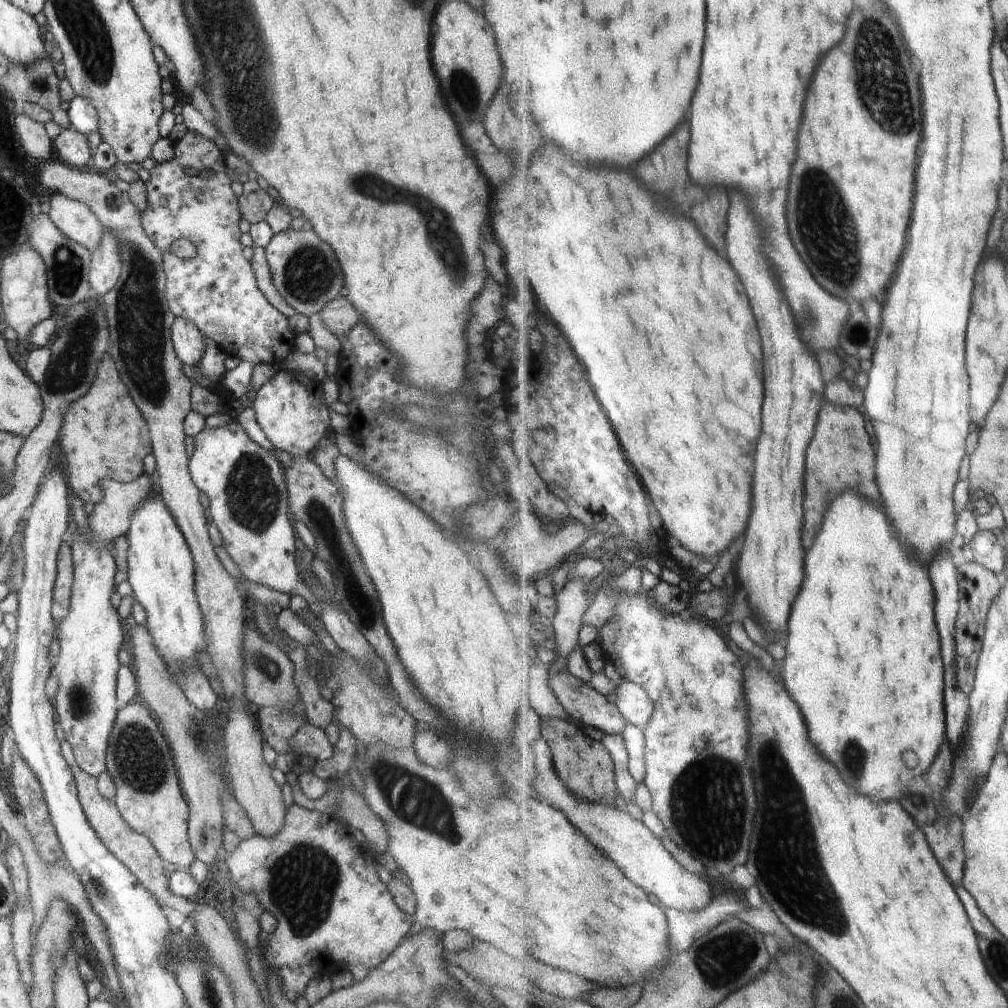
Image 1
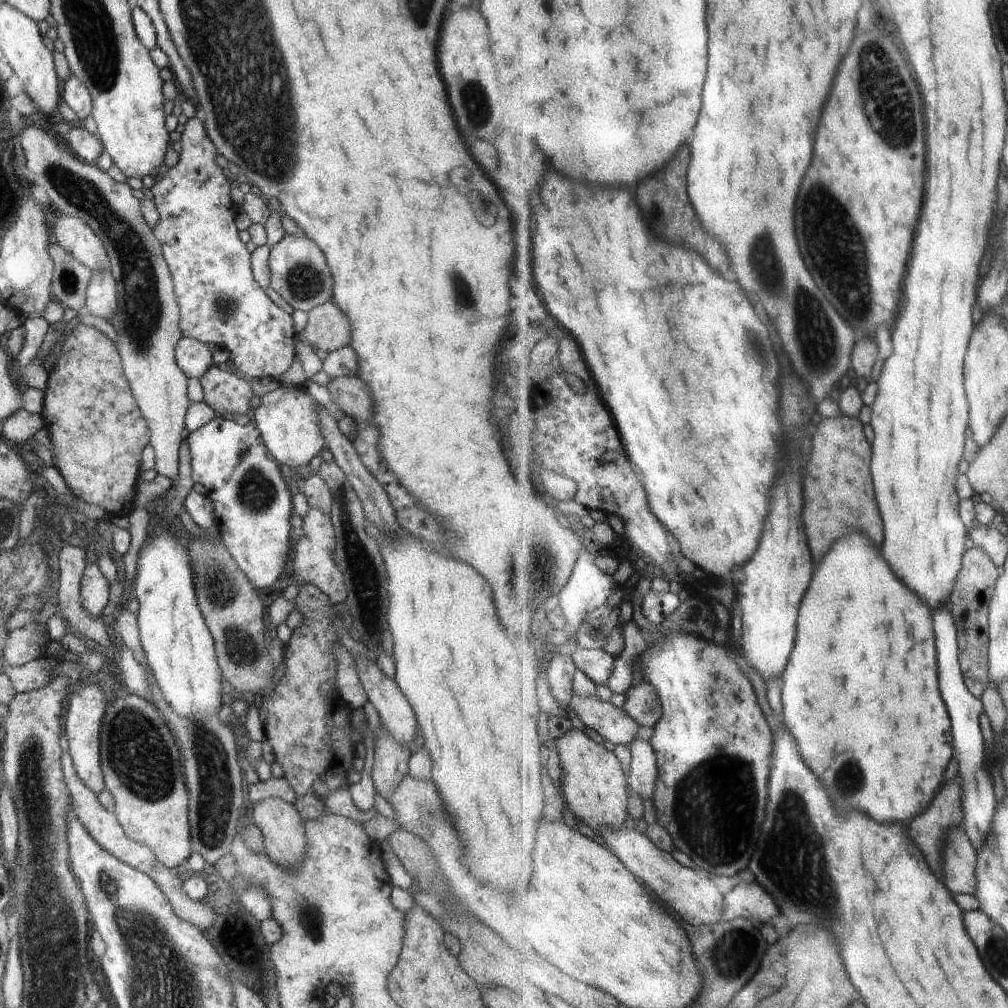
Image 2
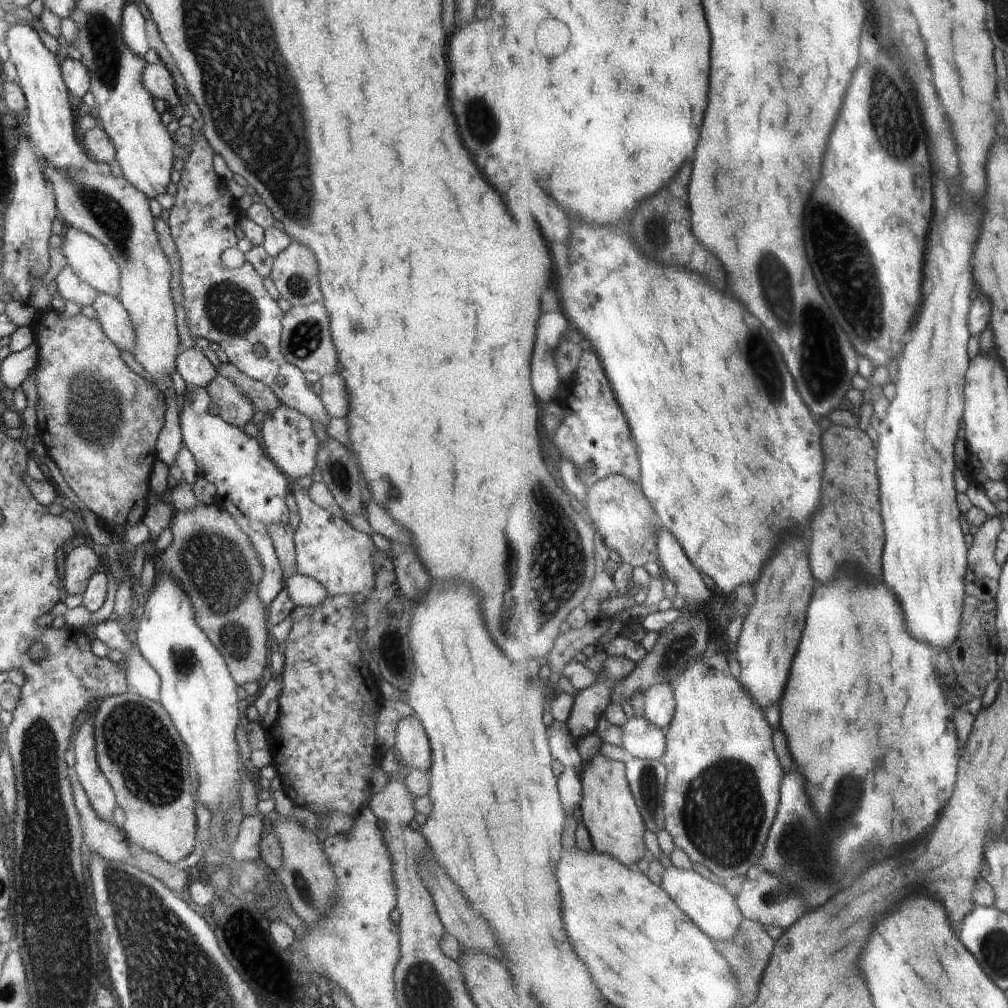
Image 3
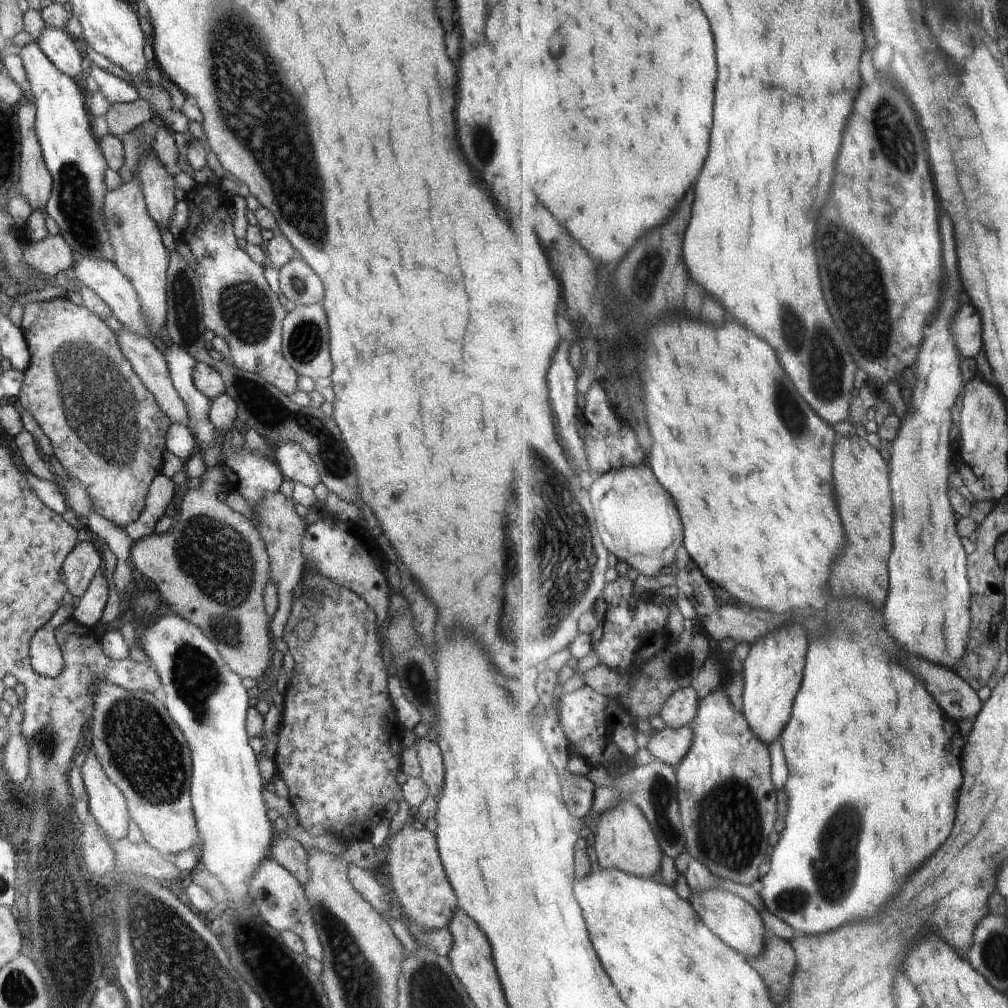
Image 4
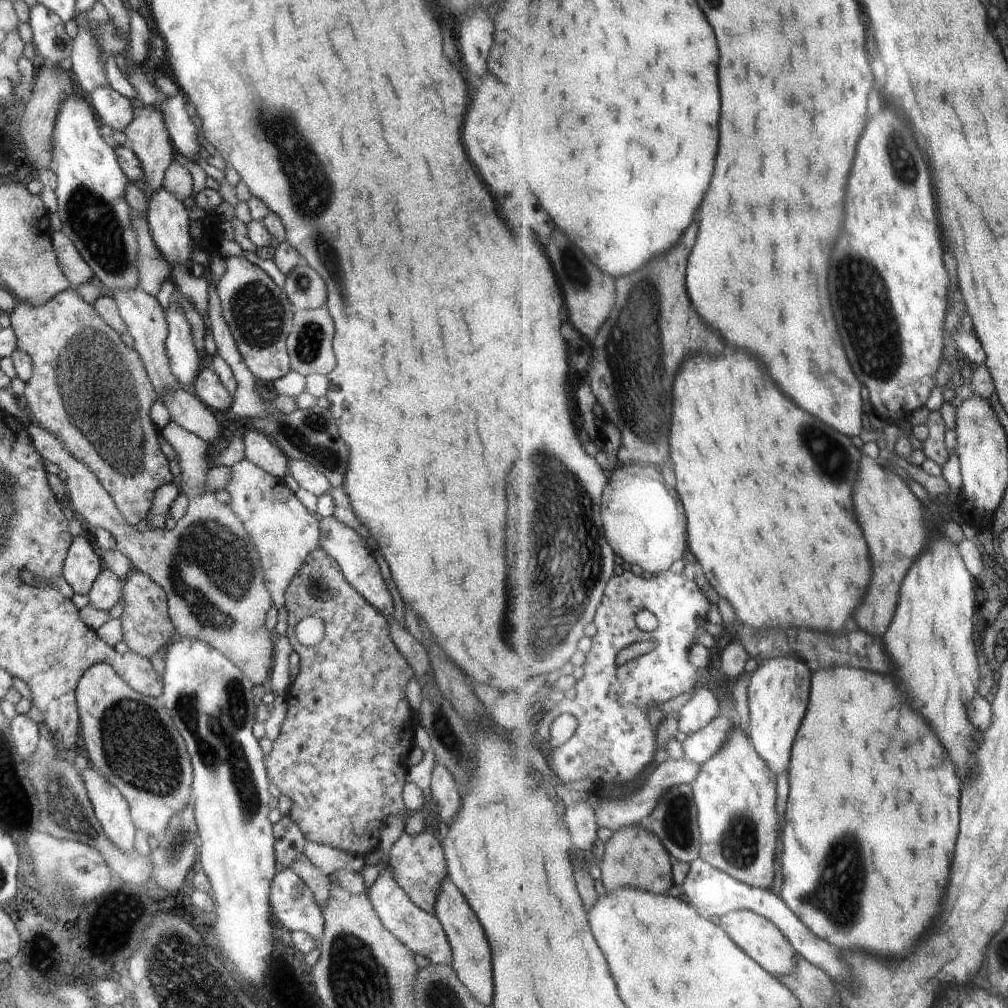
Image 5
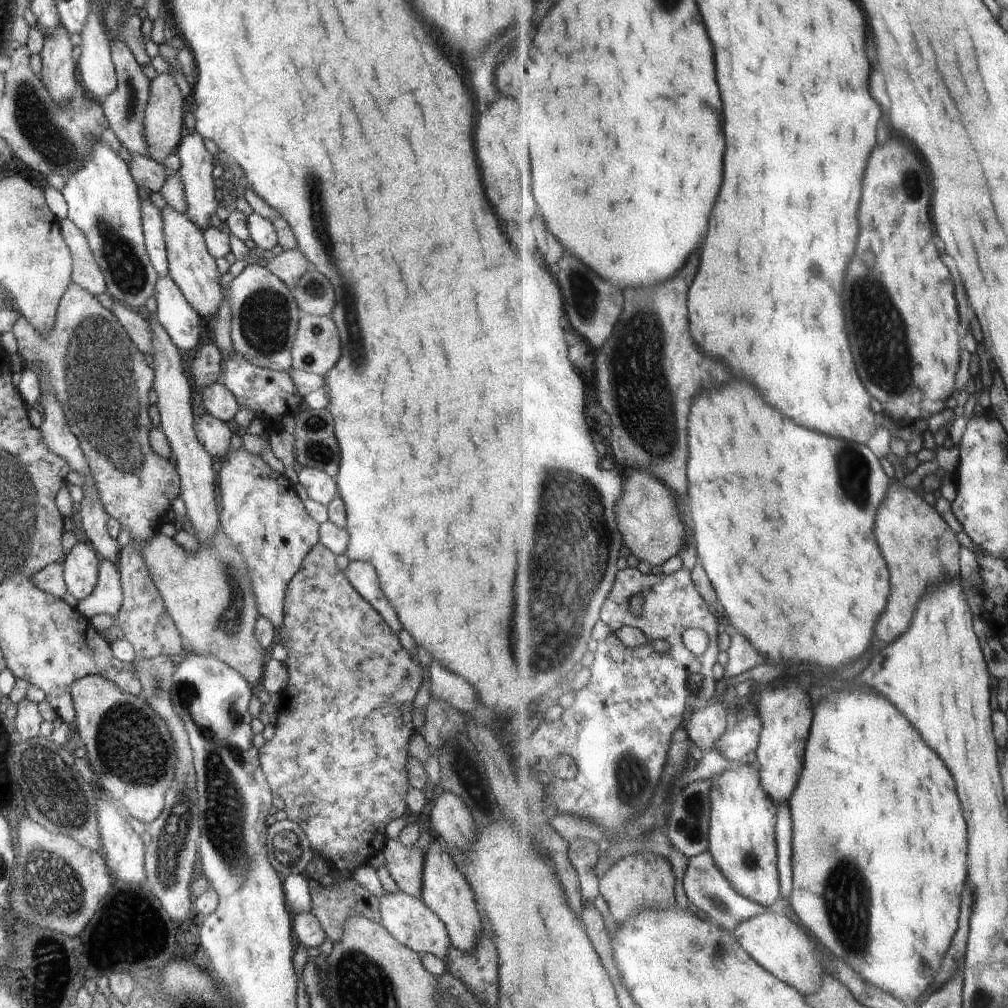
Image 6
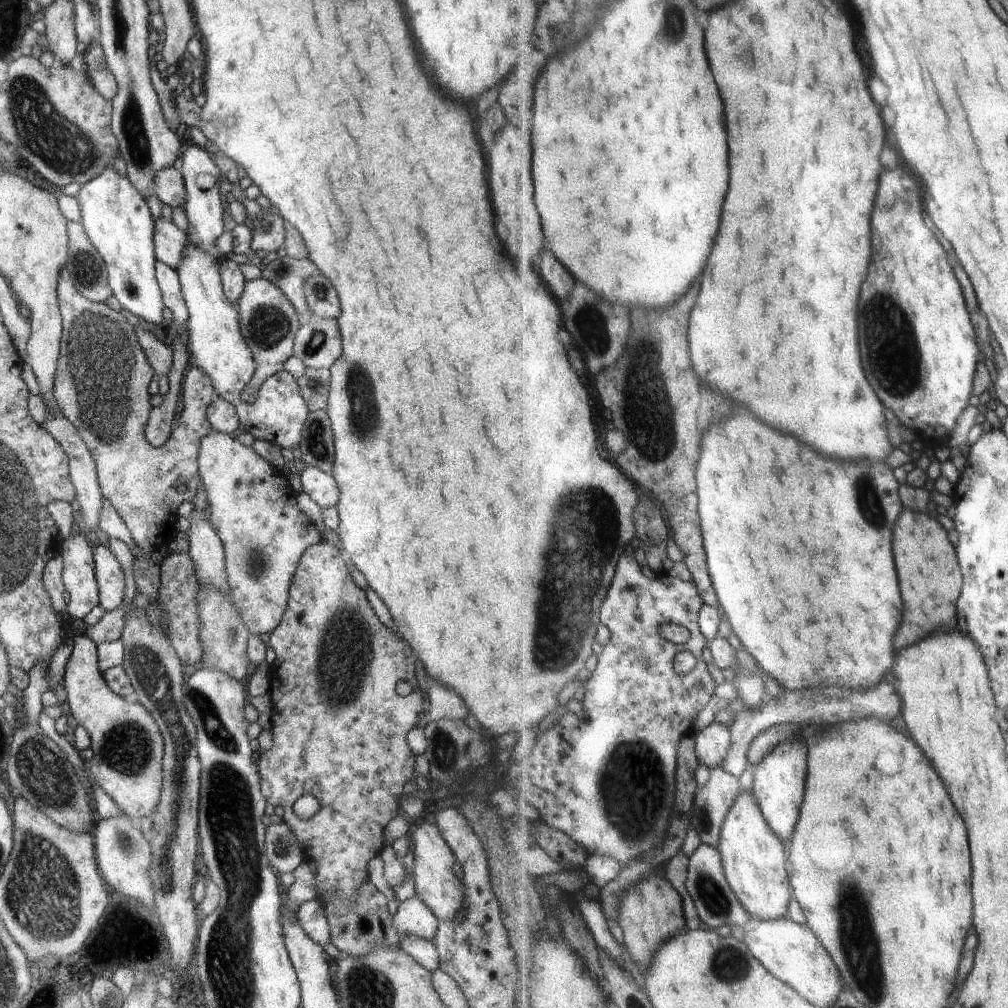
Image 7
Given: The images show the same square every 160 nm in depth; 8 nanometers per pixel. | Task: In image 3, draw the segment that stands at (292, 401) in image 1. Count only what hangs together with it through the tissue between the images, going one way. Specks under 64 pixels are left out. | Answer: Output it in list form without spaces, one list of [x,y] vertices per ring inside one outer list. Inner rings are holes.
[[[280,404],[268,416],[264,416],[255,432],[259,435],[265,451],[274,465],[290,480],[310,478],[314,475],[319,439],[313,429],[312,421],[300,412]]]

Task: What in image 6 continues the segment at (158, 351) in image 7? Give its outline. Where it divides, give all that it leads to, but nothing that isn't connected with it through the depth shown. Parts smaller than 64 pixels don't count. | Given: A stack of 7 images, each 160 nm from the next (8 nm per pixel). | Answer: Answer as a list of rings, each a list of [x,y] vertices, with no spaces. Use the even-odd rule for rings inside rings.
[[[115,299],[113,301],[109,309],[110,312],[112,312],[113,316],[116,316],[116,320],[126,330],[126,334],[134,342],[138,351],[142,355],[149,356],[150,352],[152,352],[152,330],[148,326],[148,322],[134,310],[129,310],[123,303]]]

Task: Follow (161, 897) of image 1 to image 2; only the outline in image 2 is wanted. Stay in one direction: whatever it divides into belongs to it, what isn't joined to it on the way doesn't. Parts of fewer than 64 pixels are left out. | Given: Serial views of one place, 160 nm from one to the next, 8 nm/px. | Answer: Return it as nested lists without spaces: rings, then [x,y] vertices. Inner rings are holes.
[[[63,752],[61,754],[61,767],[69,795],[71,796],[71,808],[79,818],[82,826],[90,833],[90,836],[112,856],[115,856],[118,860],[128,864],[128,866],[149,876],[150,871],[158,864],[154,853],[146,845],[135,843],[126,836],[116,815],[105,809],[100,804],[100,801],[98,801],[97,794],[92,792],[92,790],[80,780],[69,752]]]

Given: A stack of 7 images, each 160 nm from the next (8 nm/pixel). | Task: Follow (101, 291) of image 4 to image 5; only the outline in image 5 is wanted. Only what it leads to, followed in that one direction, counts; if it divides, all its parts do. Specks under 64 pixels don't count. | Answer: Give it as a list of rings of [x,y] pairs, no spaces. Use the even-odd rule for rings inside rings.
[[[104,288],[104,293],[112,297],[112,300],[116,302],[116,308],[118,308],[118,314],[124,324],[126,324],[127,333],[130,334],[132,340],[134,340],[134,350],[140,356],[144,369],[158,394],[158,399],[161,402],[162,396],[168,394],[170,388],[176,388],[179,386],[178,380],[174,380],[172,376],[172,370],[168,366],[168,356],[166,356],[165,341],[167,338],[168,326],[166,318],[162,310],[162,306],[156,300],[156,297],[152,297],[146,292],[137,290],[110,290],[107,292]]]

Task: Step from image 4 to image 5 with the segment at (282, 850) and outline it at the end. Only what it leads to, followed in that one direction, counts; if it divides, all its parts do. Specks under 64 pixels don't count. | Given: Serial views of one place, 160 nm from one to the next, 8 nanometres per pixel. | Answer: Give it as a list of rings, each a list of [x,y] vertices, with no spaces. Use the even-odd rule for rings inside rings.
[[[300,854],[294,864],[289,867],[306,887],[313,893],[314,899],[320,911],[324,910],[328,898],[330,898],[330,881],[304,854]]]

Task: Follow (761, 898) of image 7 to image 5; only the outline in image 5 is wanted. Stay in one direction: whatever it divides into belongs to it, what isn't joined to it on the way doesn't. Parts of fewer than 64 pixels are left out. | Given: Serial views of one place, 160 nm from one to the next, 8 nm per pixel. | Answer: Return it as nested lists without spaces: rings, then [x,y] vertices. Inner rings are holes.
[[[737,726],[724,750],[701,766],[692,786],[703,840],[701,858],[737,881],[770,891],[776,880],[776,848],[781,841],[779,776],[760,756],[750,733]]]

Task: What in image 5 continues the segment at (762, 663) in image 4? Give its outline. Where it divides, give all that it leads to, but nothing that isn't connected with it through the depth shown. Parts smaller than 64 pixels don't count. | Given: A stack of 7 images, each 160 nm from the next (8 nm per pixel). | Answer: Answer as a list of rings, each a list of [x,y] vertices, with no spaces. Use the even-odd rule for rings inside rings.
[[[776,658],[768,664],[760,664],[752,675],[748,693],[751,741],[778,776],[791,771],[793,750],[808,714],[810,694],[812,670],[798,658]]]

